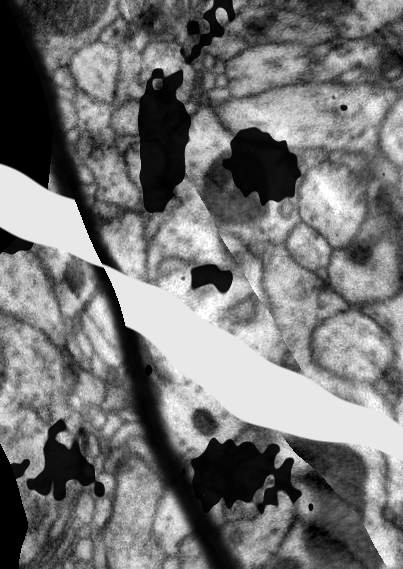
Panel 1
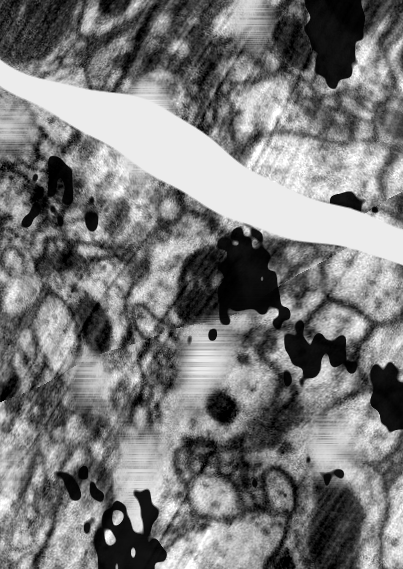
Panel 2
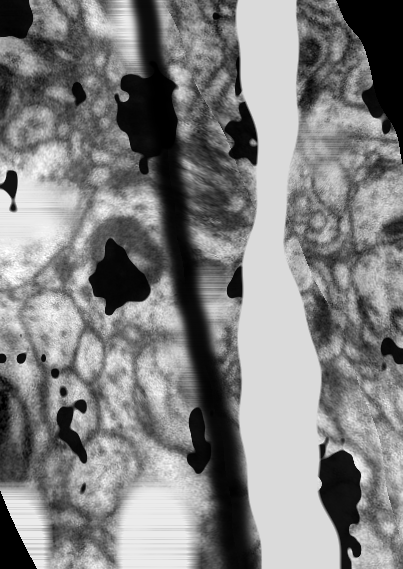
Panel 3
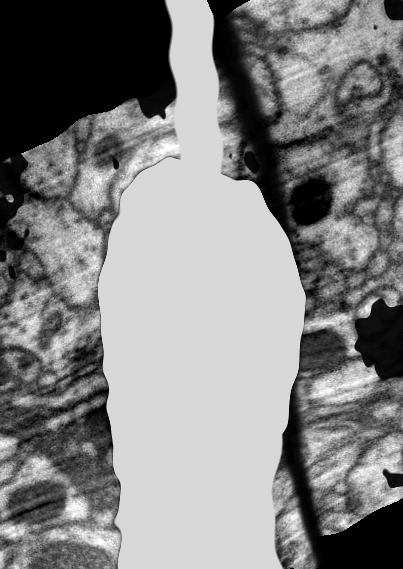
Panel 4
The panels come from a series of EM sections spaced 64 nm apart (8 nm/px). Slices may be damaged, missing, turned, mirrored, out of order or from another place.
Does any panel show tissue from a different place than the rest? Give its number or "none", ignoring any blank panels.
none

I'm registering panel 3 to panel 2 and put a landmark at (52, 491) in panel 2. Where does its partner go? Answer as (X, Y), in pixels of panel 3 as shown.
(400, 420)

